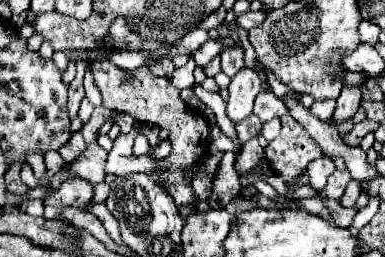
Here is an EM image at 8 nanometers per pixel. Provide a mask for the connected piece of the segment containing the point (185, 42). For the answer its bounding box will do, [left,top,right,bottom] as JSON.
[172,28,210,58]

